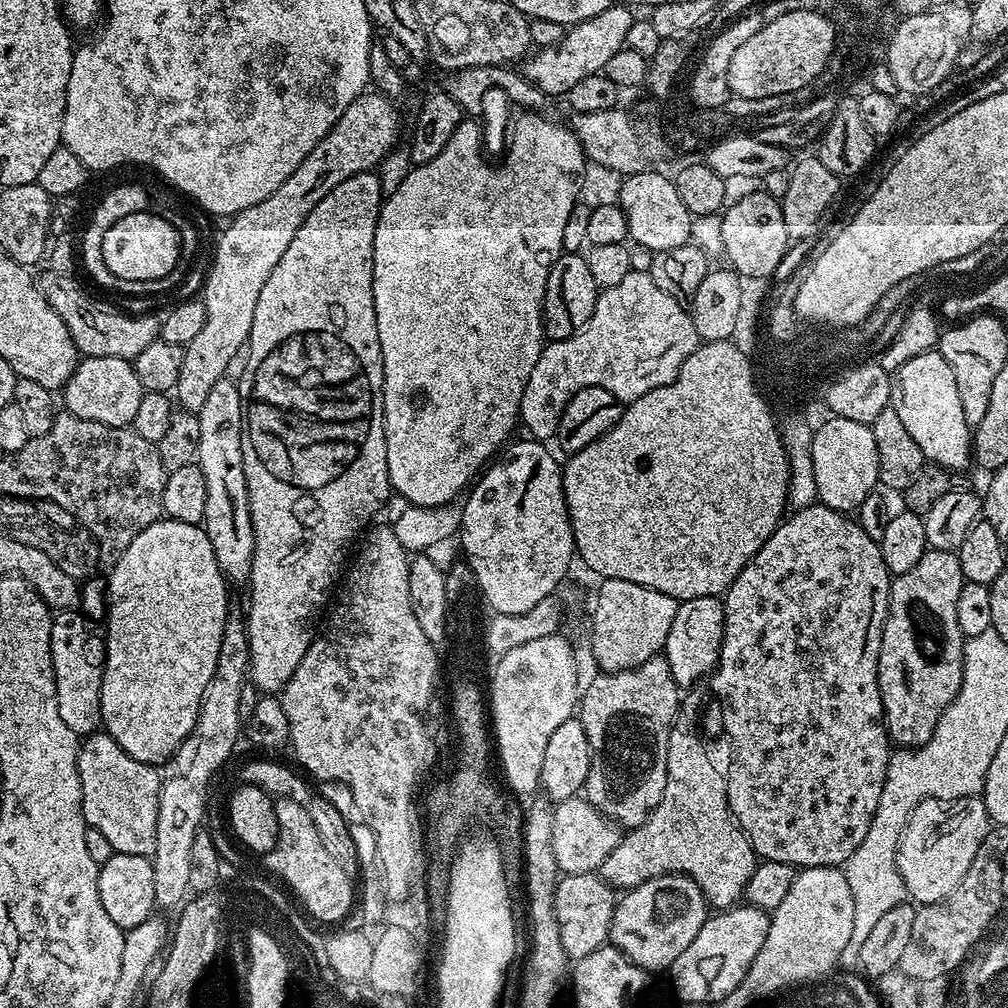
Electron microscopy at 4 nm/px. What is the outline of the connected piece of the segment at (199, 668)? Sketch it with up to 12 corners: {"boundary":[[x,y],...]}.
{"boundary":[[161,518],[106,579],[102,728],[163,766],[230,607],[200,524]]}

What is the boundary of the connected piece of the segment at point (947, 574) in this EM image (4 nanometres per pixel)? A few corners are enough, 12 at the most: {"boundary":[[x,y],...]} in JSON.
{"boundary":[[959,555],[891,581],[888,739],[928,741],[962,686]]}

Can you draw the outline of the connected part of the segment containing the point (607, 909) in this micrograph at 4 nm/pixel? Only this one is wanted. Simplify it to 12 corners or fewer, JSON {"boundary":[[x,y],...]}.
{"boundary":[[596,872],[565,875],[554,910],[573,961],[605,947],[617,893]]}

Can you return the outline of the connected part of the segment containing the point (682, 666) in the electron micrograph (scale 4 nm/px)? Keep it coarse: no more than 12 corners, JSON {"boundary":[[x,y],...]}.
{"boundary":[[720,596],[676,605],[665,662],[684,690],[715,669],[724,641]]}

